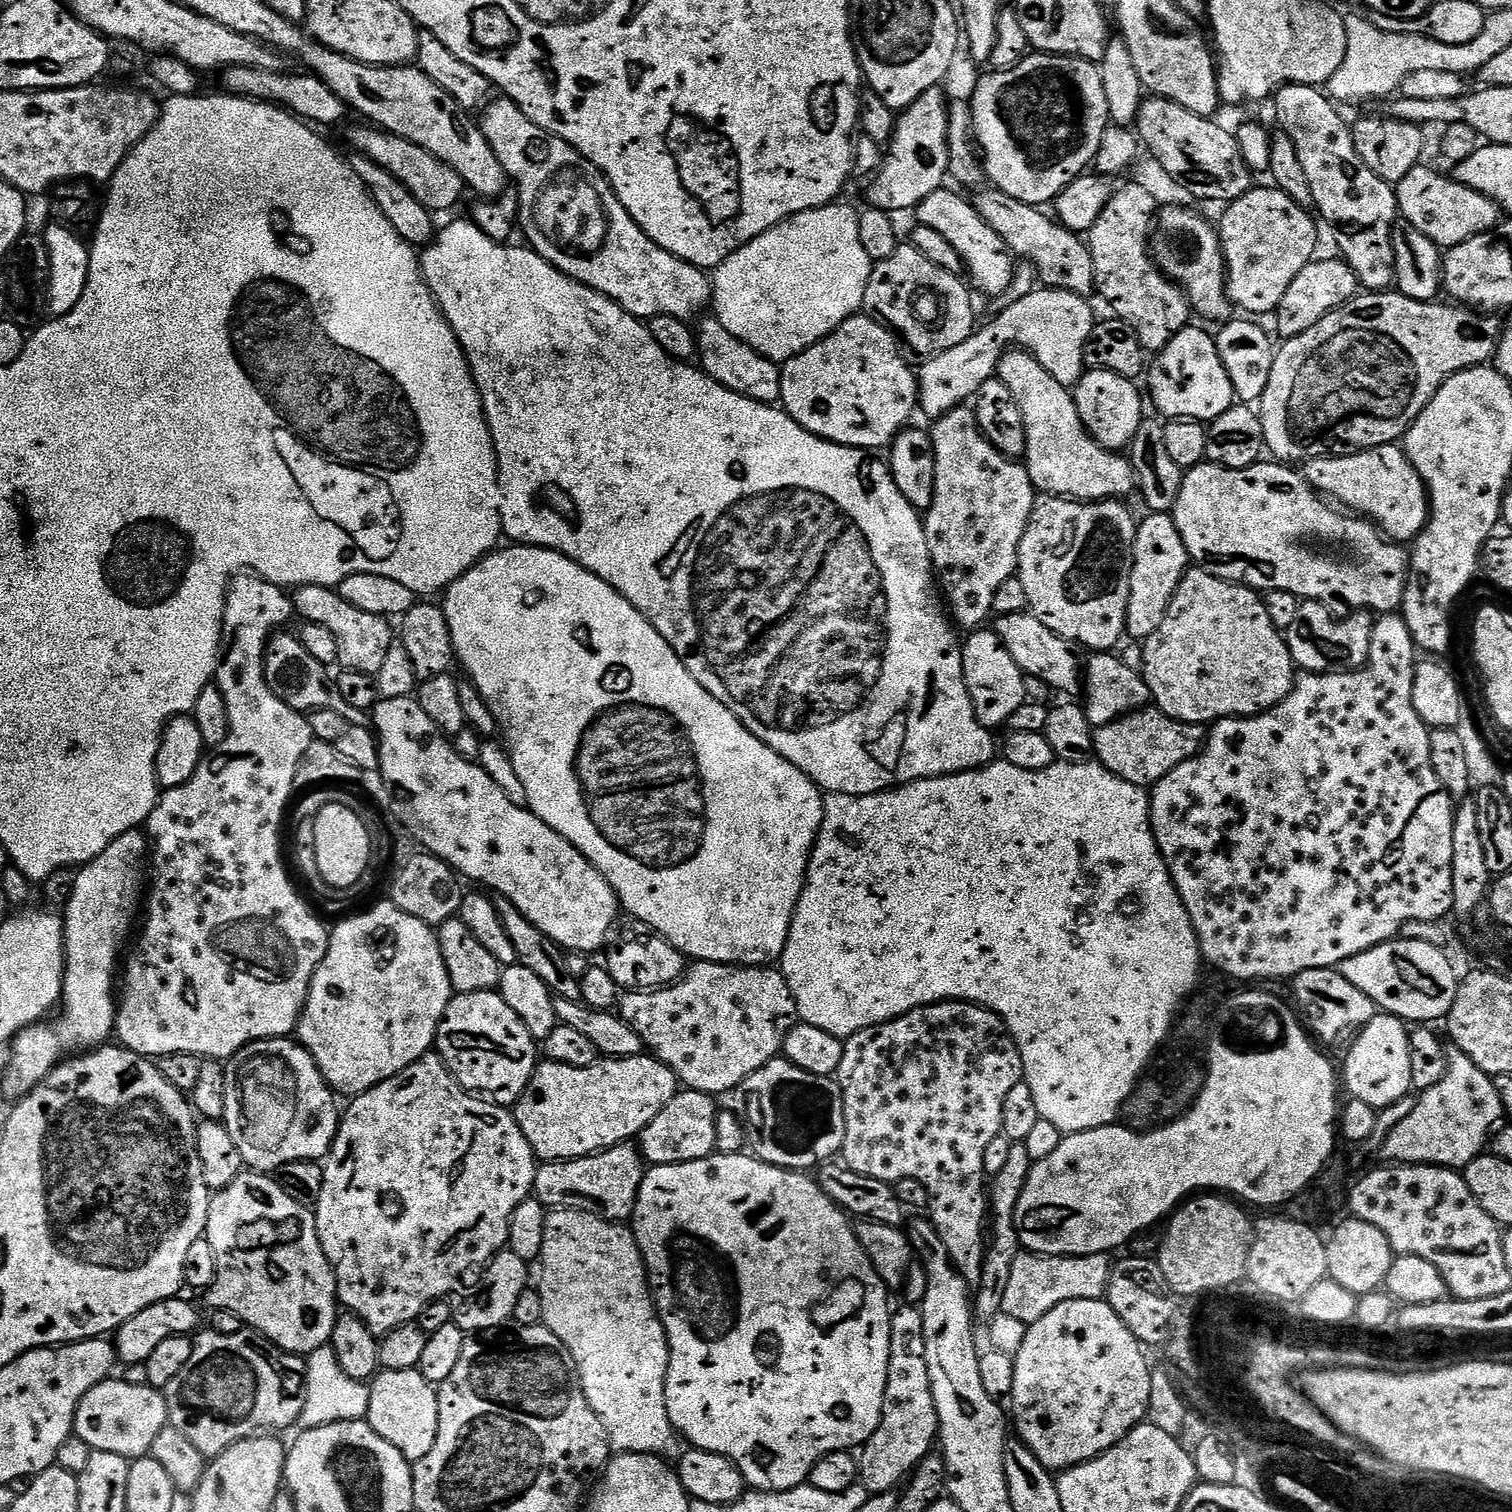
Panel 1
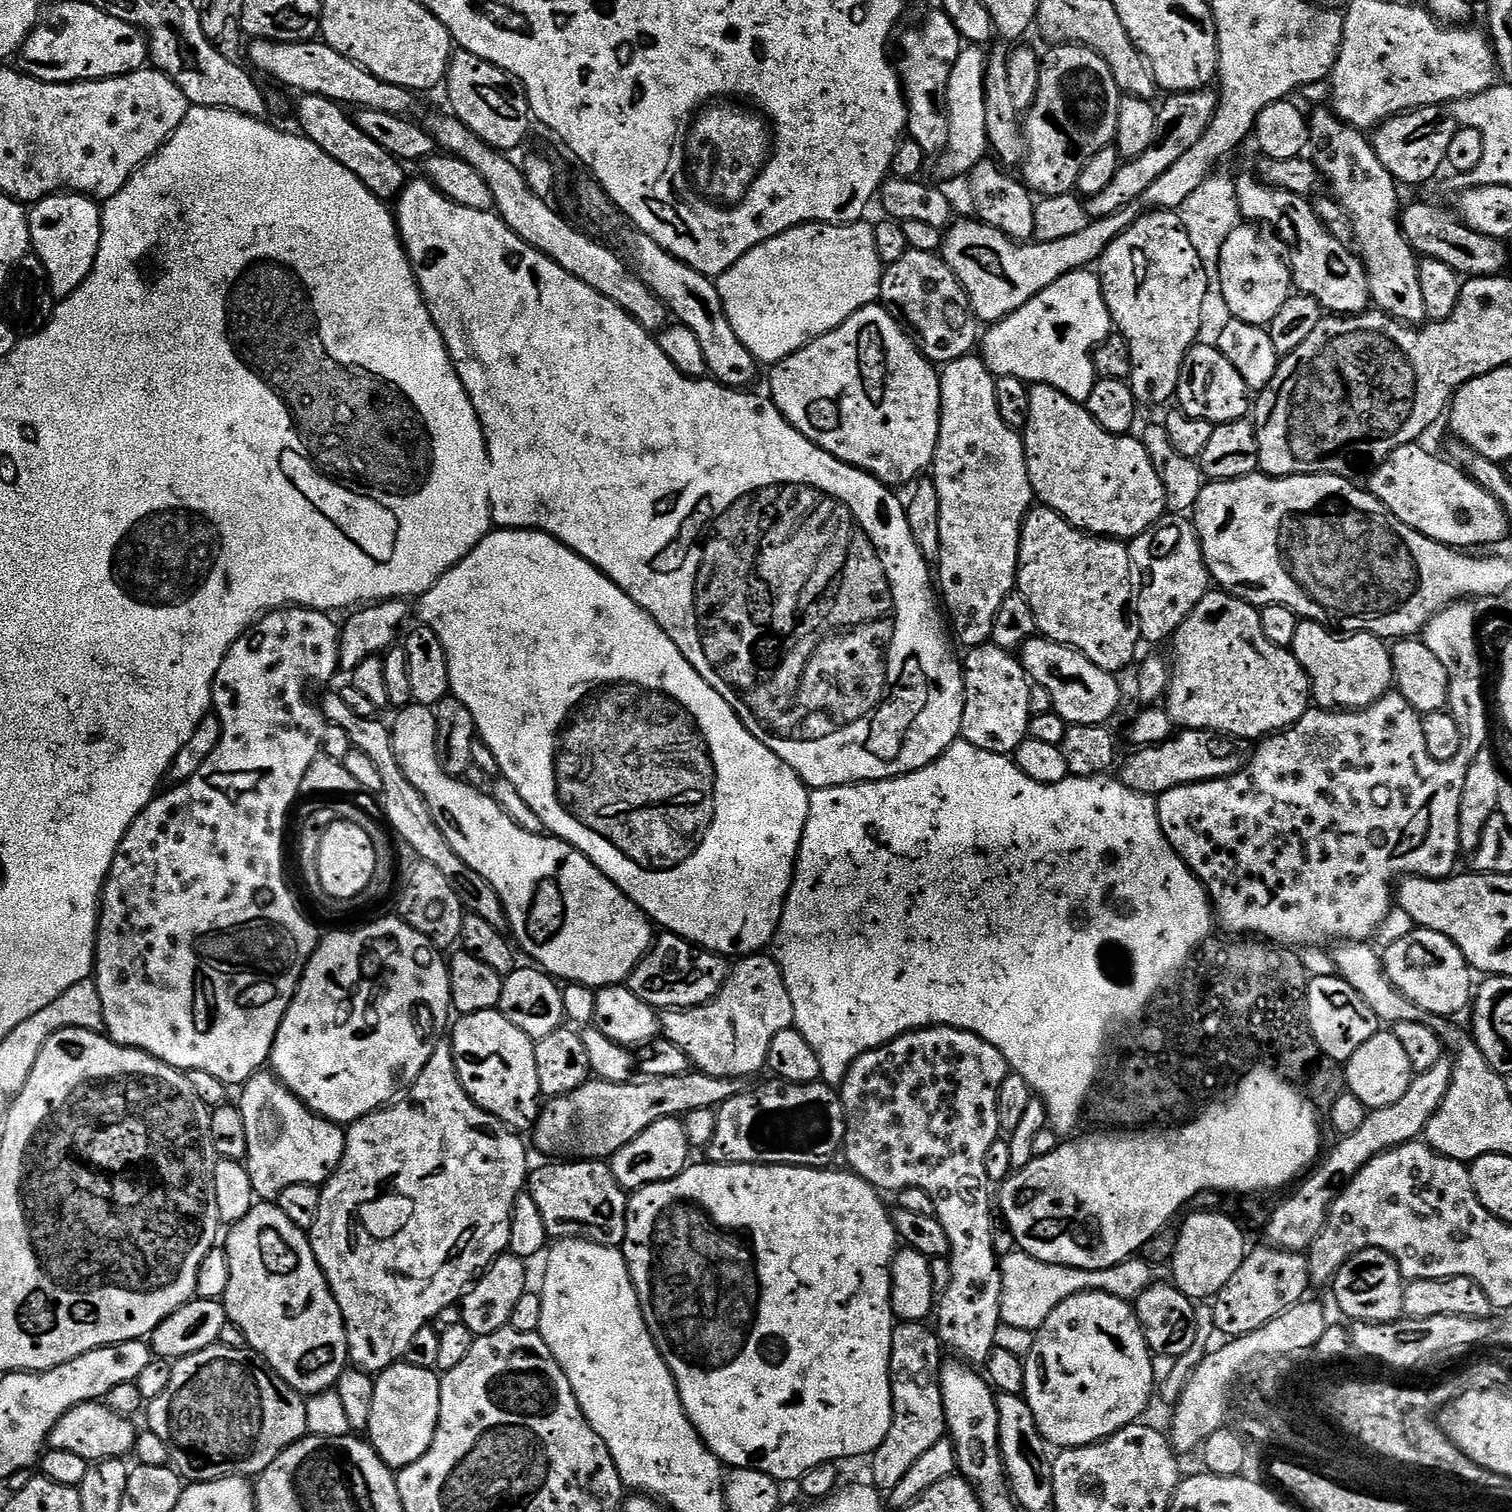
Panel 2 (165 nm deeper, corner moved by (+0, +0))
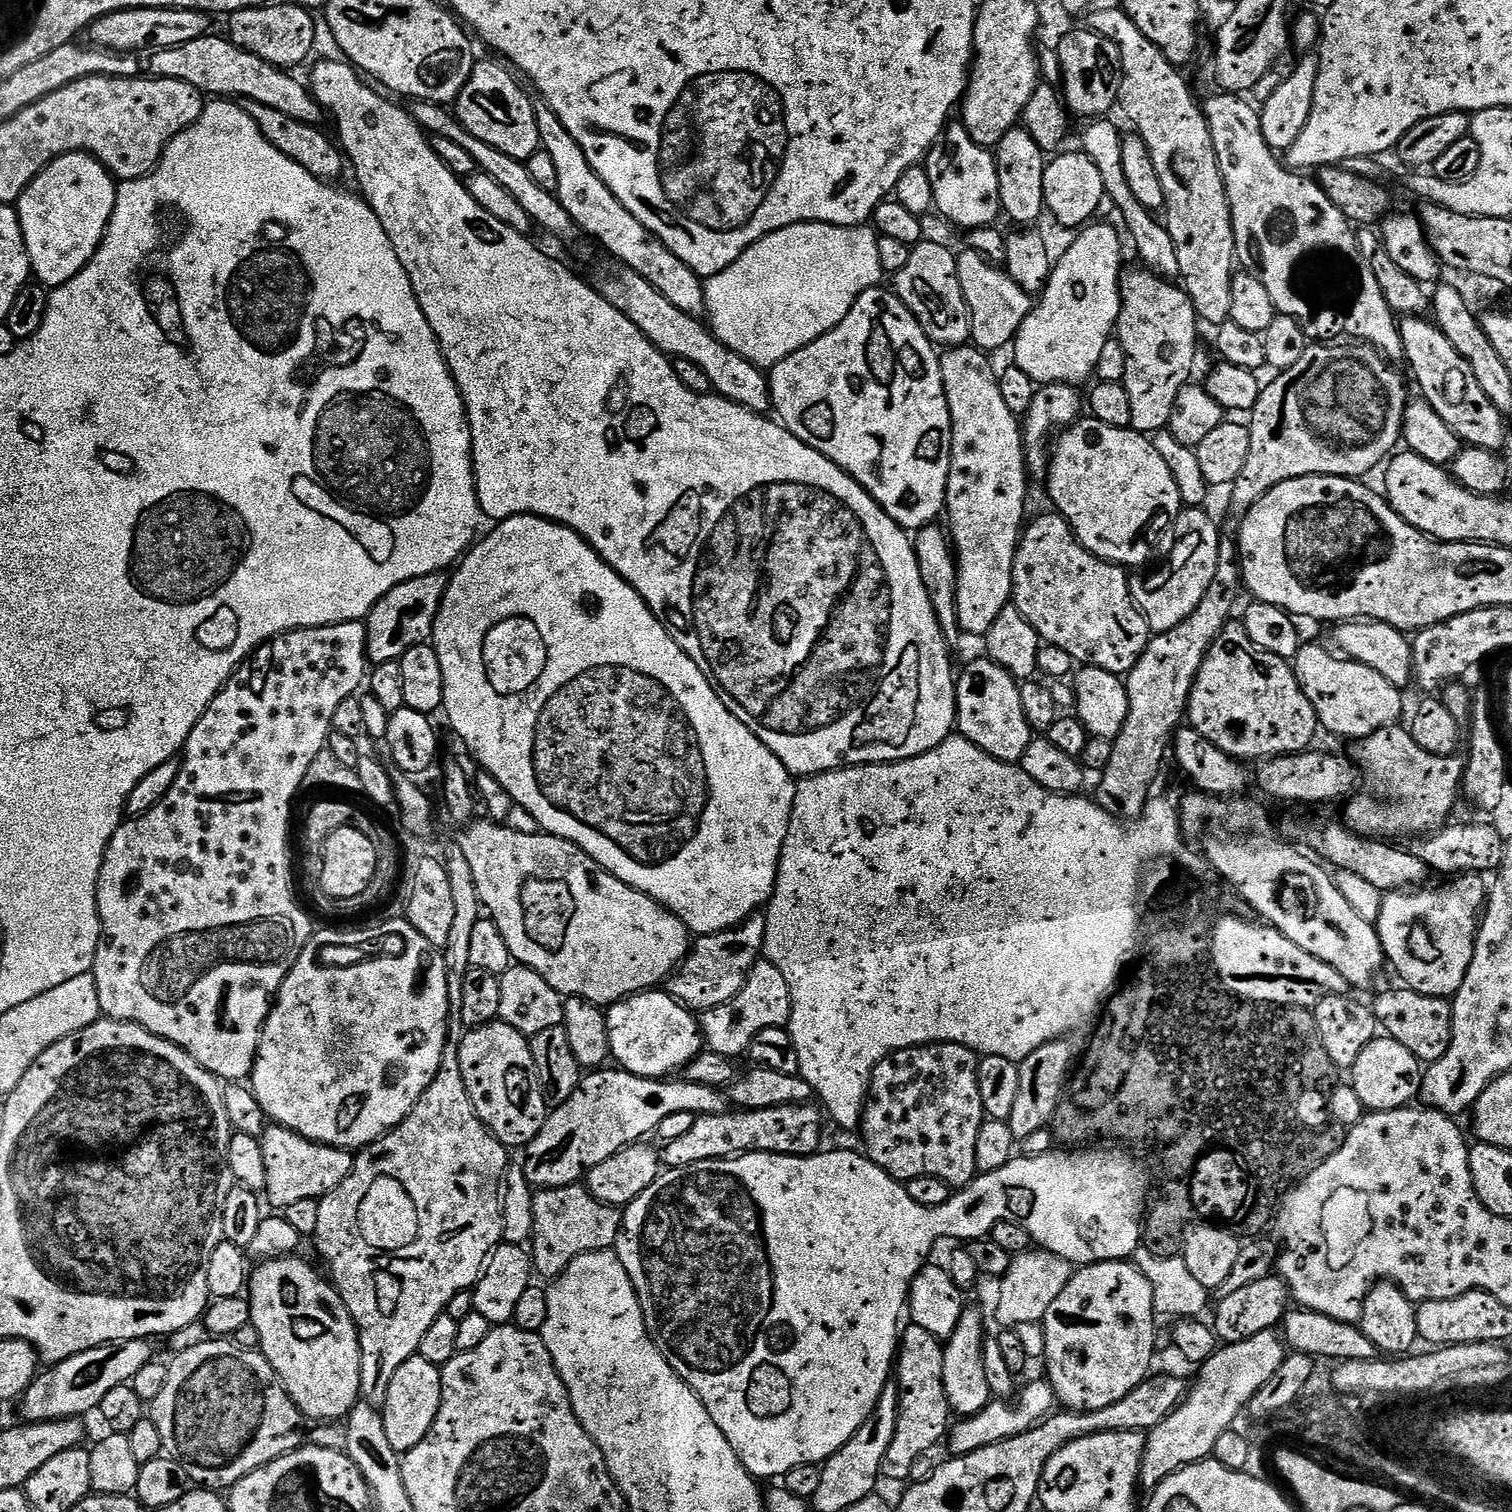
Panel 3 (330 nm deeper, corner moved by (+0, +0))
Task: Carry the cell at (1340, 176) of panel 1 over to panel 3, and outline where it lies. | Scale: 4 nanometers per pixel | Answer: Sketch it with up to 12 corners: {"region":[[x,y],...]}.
{"region":[[1431,319],[1399,326],[1419,395],[1465,445],[1500,452],[1505,417]]}

